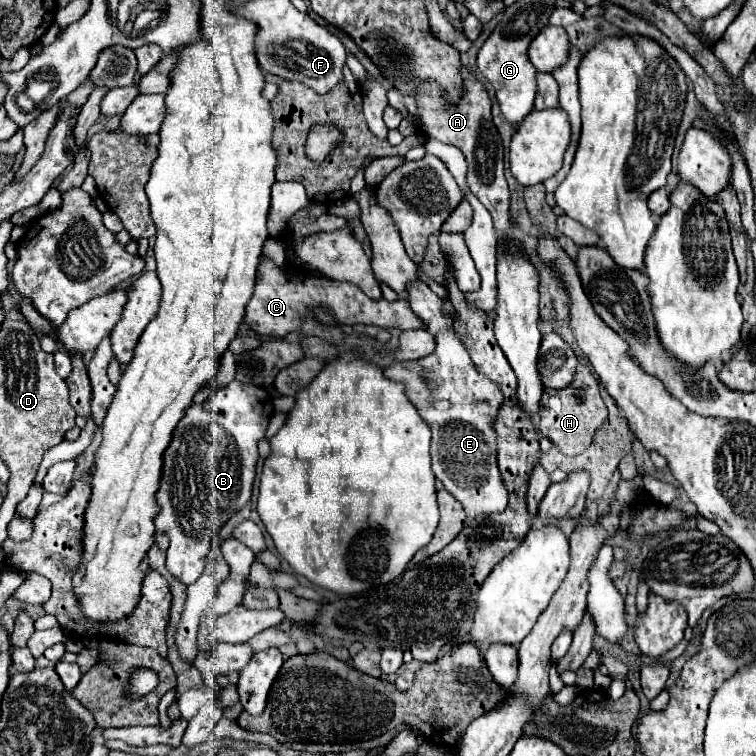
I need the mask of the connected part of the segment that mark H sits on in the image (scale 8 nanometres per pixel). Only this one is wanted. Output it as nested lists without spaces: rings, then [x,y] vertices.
[[[581,376],[581,380],[571,382],[563,390],[555,390],[555,394],[543,394],[539,402],[539,432],[547,436],[563,454],[577,456],[581,454],[593,438],[593,432],[607,420],[607,408],[603,404],[603,398],[599,396],[599,384],[593,376]]]

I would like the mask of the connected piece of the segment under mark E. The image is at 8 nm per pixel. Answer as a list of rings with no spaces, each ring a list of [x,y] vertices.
[[[451,330],[435,334],[435,340],[435,354],[409,362],[393,362],[383,374],[405,386],[407,398],[431,428],[433,474],[463,504],[467,518],[503,512],[509,494],[497,466],[497,436],[493,430],[493,422],[503,404],[503,392],[493,380],[477,372],[469,352]]]

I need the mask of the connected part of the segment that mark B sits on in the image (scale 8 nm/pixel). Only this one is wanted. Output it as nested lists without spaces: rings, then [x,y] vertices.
[[[233,380],[231,384],[219,388],[203,404],[193,404],[181,418],[173,432],[173,440],[163,454],[163,476],[161,488],[157,492],[157,502],[161,512],[155,518],[155,528],[169,536],[167,548],[167,570],[181,582],[195,582],[207,564],[207,554],[211,548],[211,538],[217,526],[225,524],[239,508],[243,508],[251,498],[251,486],[257,466],[257,442],[265,436],[269,418],[273,416],[273,398],[261,386],[251,386]]]

